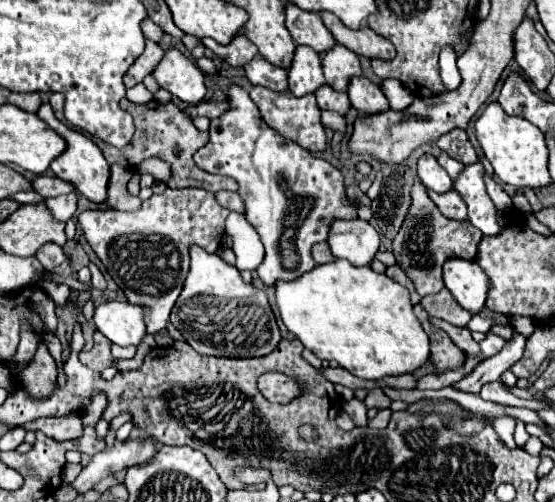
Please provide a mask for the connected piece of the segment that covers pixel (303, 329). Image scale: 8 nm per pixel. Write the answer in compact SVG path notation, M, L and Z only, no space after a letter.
M333 260L317 266L313 272L307 272L301 276L301 280L277 284L275 294L283 324L289 328L289 332L293 332L295 338L299 338L315 356L321 360L335 360L353 376L381 380L385 376L411 374L429 360L427 334L413 314L409 290L389 276L373 272L369 266L353 266L347 260Z

